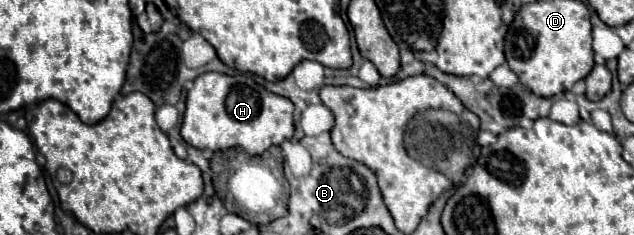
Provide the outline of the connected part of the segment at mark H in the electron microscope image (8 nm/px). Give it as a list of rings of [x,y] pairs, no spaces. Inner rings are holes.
[[[202,73],[186,93],[186,111],[180,135],[196,149],[224,151],[242,147],[248,155],[262,155],[268,147],[280,145],[294,133],[294,105],[290,99],[266,91],[248,75]]]

